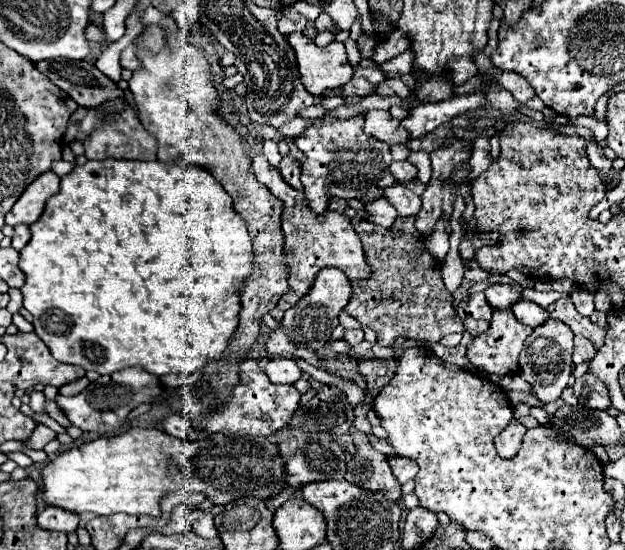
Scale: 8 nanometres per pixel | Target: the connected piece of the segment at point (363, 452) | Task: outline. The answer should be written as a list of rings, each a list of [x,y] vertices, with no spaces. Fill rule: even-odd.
[[[353,431],[353,441],[357,447],[357,453],[351,459],[351,465],[347,465],[345,479],[349,483],[357,483],[367,491],[381,491],[383,495],[387,495],[387,499],[397,501],[401,497],[401,485],[393,477],[387,465],[387,457],[375,451],[369,445],[367,435],[359,431]]]

